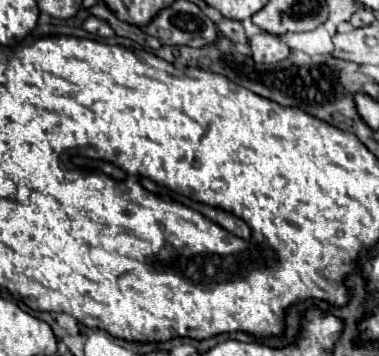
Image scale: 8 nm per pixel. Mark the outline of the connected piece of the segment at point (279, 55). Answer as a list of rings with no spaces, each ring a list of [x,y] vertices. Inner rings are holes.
[[[270,33],[250,37],[248,45],[250,45],[250,55],[256,63],[278,63],[286,59],[290,53],[288,47],[276,35]]]

